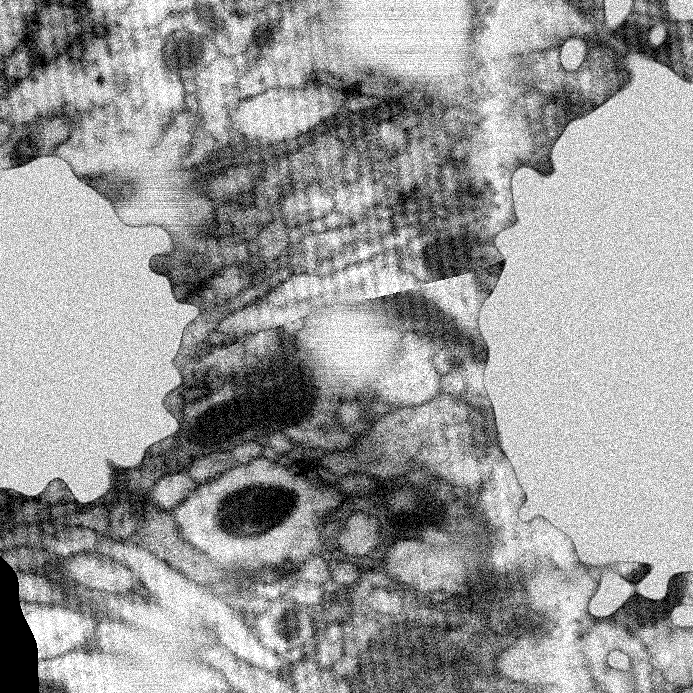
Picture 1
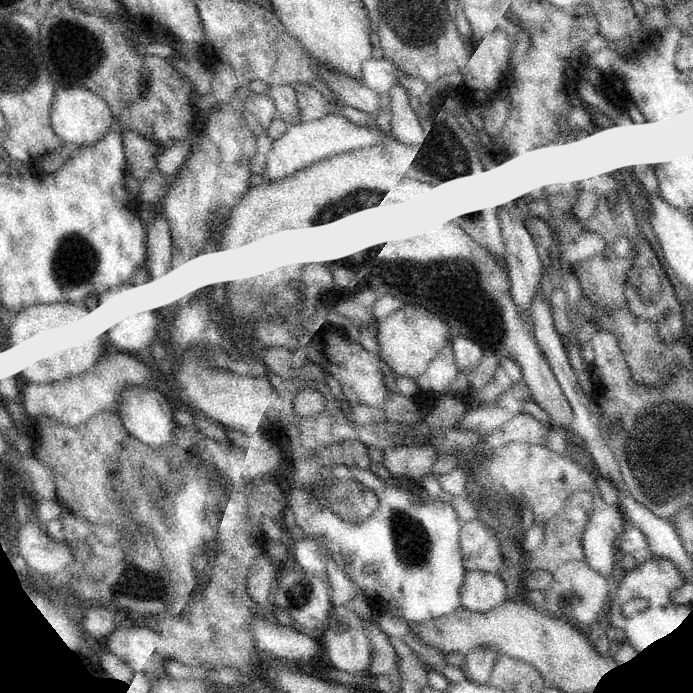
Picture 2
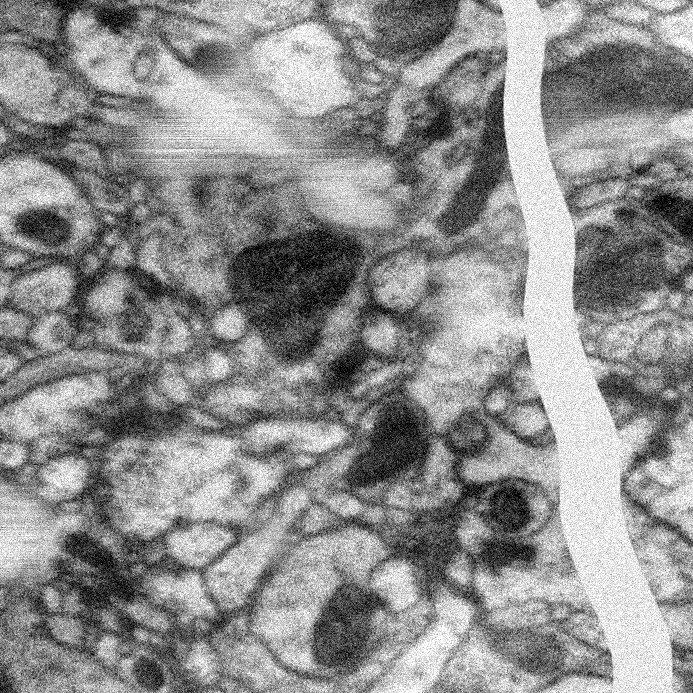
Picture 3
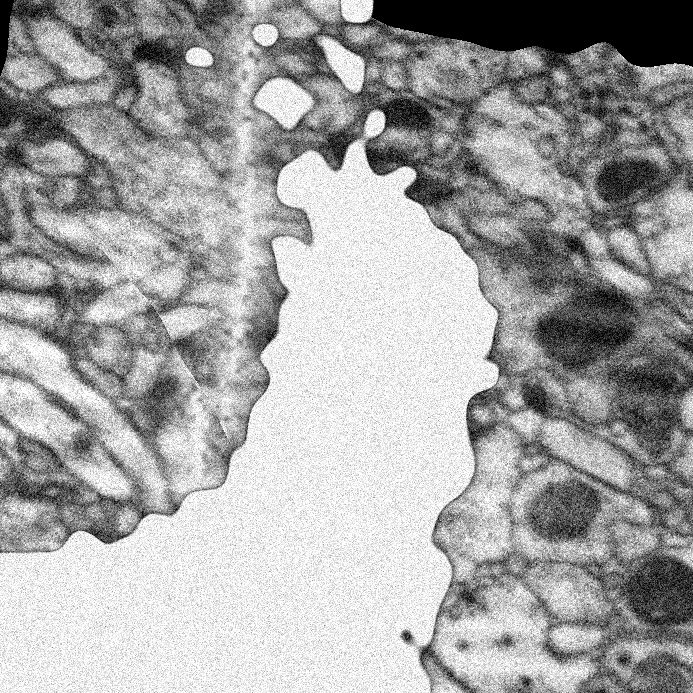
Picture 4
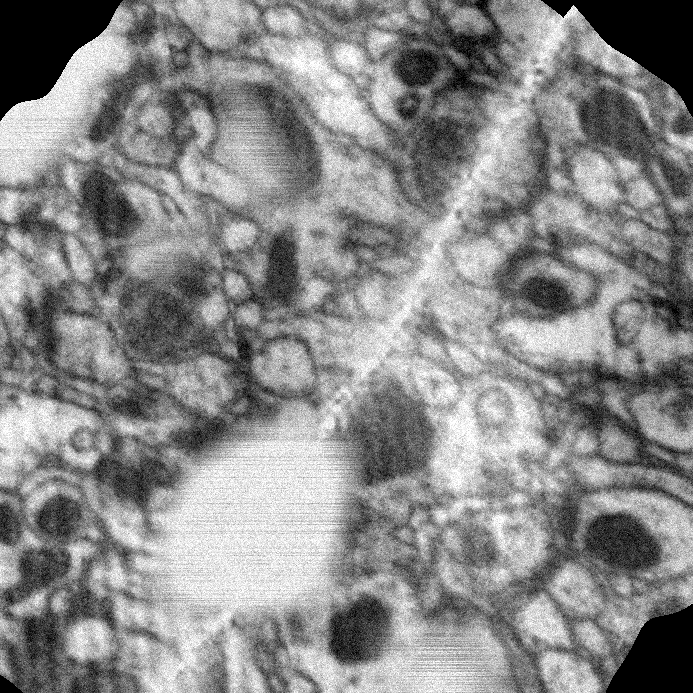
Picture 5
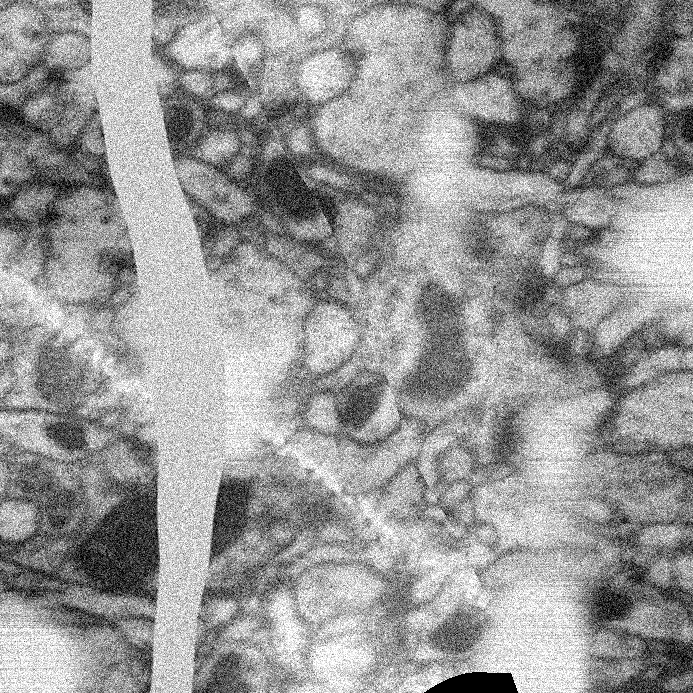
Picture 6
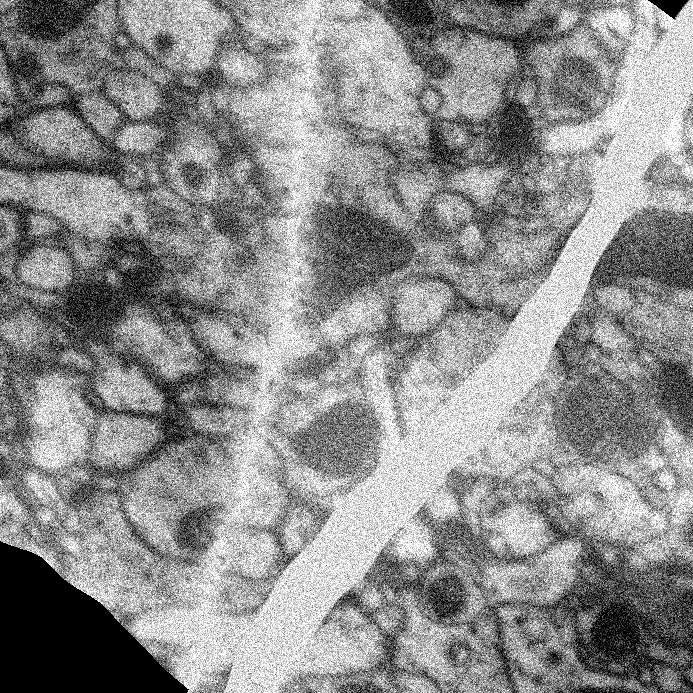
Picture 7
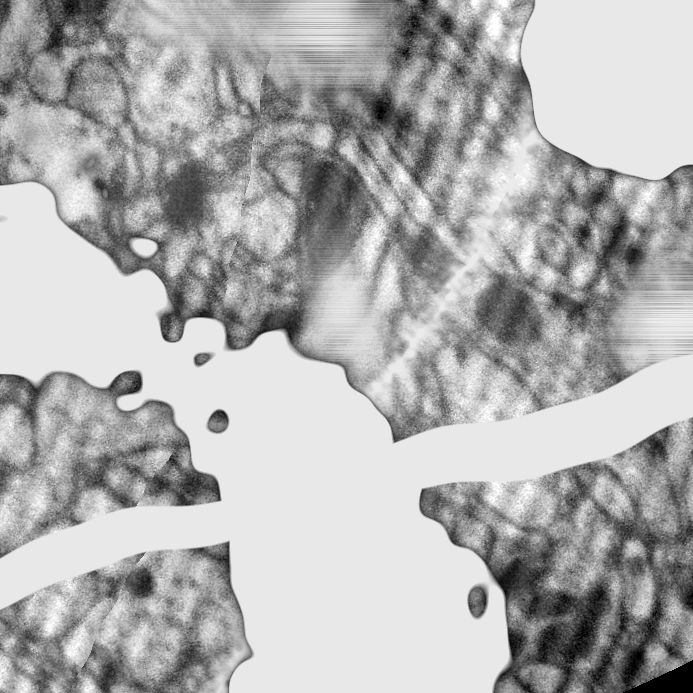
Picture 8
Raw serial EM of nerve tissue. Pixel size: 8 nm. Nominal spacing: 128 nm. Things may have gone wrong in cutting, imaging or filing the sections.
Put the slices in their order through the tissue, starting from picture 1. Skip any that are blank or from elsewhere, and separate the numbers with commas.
1, 2, 8, 4, 6, 7, 3, 5

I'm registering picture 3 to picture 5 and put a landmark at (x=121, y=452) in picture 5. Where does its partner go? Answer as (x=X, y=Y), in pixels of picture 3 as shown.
(x=506, y=415)

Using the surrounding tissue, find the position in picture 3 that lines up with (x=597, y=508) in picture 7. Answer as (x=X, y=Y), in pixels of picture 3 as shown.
(x=652, y=350)

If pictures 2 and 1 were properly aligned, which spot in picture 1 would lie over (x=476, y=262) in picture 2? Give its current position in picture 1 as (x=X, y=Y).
(x=380, y=288)

